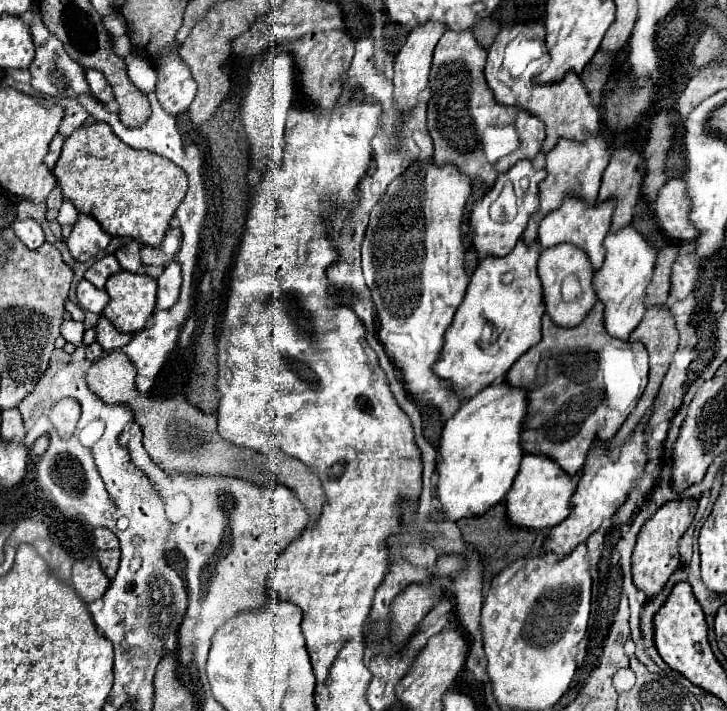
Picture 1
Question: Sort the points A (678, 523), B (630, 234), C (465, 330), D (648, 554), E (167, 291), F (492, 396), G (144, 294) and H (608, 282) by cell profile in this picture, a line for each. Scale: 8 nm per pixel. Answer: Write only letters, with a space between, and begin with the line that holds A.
A D
B H
C
E
F
G

